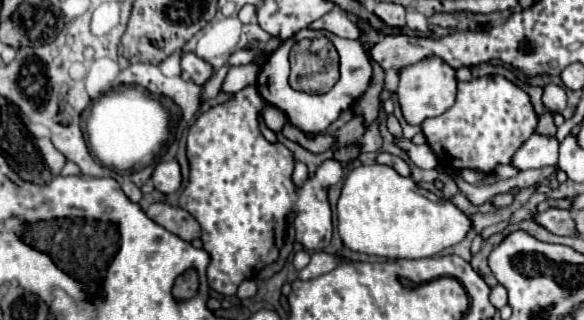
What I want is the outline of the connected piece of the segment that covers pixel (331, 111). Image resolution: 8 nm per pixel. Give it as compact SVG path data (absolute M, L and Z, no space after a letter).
M329 33L329 39L333 41L333 45L335 45L335 49L339 51L339 57L341 57L341 77L329 93L309 95L309 93L295 91L295 89L289 87L289 83L287 83L287 77L289 77L289 49L293 45L291 43L293 39L283 41L279 45L279 49L267 57L267 61L263 63L263 67L257 75L257 83L255 83L257 91L261 93L261 97L267 103L281 109L297 129L301 129L303 133L311 133L311 135L323 133L341 115L341 111L345 111L353 103L357 103L357 99L365 93L365 89L371 81L371 61L369 61L369 55L365 53L363 45L357 39L343 39L343 37L337 37L333 33Z

